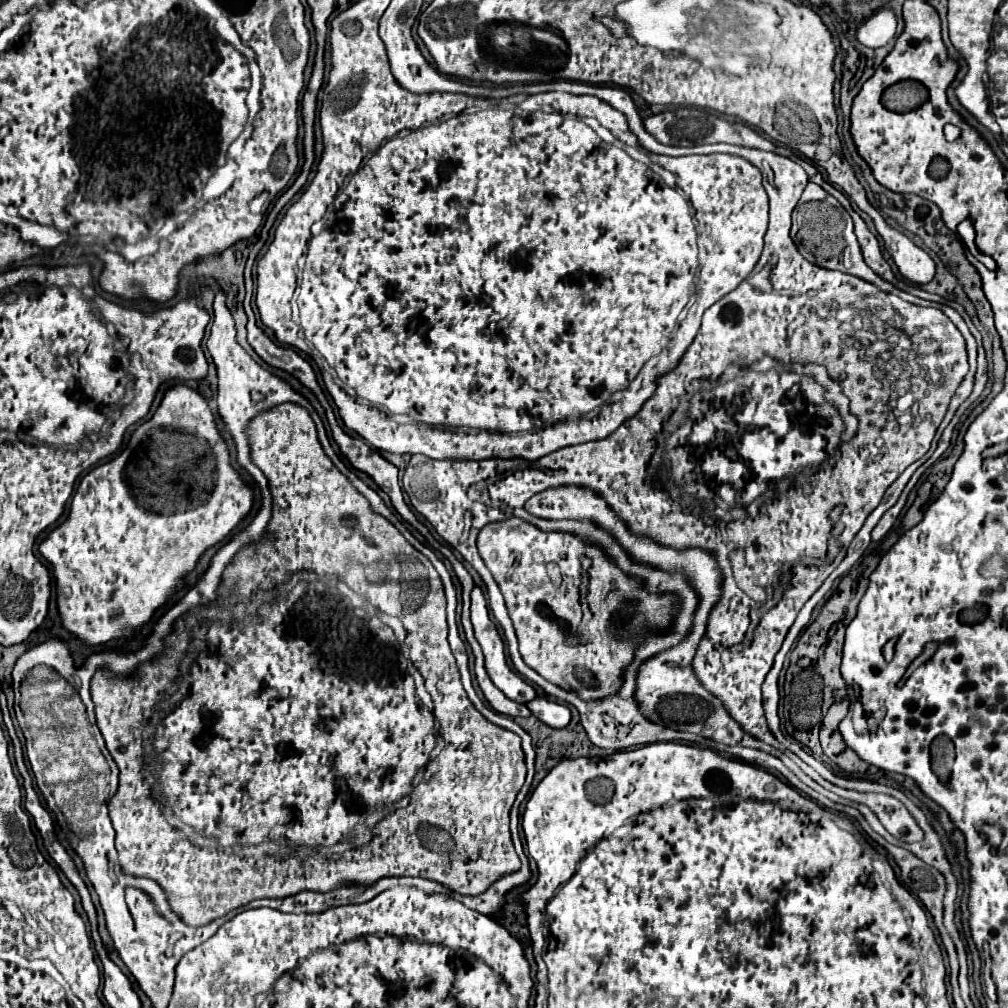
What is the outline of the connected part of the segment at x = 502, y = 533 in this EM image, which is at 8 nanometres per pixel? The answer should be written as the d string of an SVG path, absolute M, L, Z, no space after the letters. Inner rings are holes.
M506 518L504 522L490 522L484 526L478 534L478 552L504 594L524 662L548 682L576 692L586 702L608 698L620 690L624 670L632 662L636 650L636 645L630 641L635 628L645 625L656 630L668 630L672 626L672 614L680 610L680 598L672 598L672 594L650 594L644 590L644 582L640 582L640 578L624 574L618 564L588 538L568 532L544 532L522 518ZM546 562L560 566L562 582L558 586L548 578ZM617 610L628 617L630 634L610 625L610 619Z

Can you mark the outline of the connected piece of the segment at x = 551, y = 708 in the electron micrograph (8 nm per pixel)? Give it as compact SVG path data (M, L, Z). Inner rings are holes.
M534 698L526 706L538 720L552 728L566 728L570 724L570 710L564 704L556 704L546 698Z

